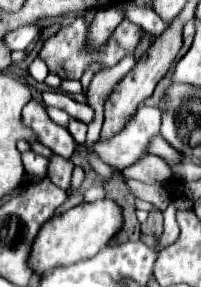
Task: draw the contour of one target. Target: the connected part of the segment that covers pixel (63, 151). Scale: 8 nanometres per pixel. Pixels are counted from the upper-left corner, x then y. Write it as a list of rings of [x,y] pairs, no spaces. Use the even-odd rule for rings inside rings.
[[[31,98],[31,102],[23,108],[23,116],[21,116],[23,124],[27,128],[33,130],[33,134],[37,136],[37,140],[41,144],[45,144],[53,154],[59,154],[63,158],[71,158],[71,154],[77,148],[77,142],[73,140],[73,136],[67,132],[67,128],[55,124],[45,108],[41,108],[41,102]]]

